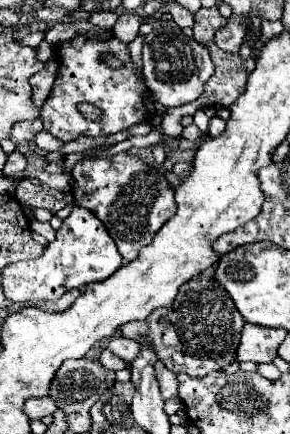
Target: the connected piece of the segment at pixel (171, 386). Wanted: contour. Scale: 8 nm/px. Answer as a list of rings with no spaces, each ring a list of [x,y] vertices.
[[[156,362],[154,364],[154,376],[158,380],[158,386],[160,386],[160,394],[164,400],[170,400],[170,398],[176,398],[178,394],[178,382],[176,382],[176,374],[166,370],[166,366],[162,362]]]

